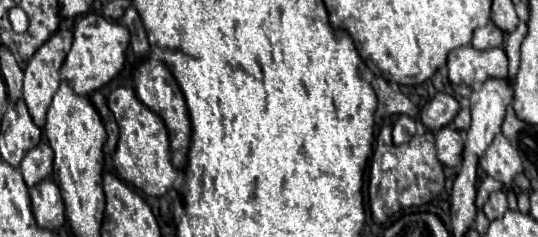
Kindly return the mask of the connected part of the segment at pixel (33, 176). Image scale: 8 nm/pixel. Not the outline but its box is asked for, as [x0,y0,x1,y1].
[20,142,54,188]

